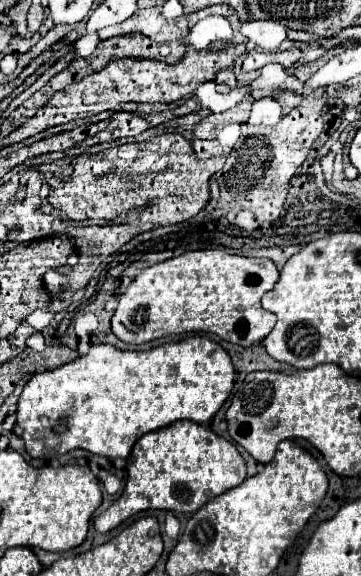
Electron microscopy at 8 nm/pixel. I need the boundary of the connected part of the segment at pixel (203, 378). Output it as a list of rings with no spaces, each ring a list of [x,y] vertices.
[[[206,336],[184,338],[182,342],[162,344],[144,352],[124,352],[110,344],[96,344],[86,356],[80,356],[56,370],[34,374],[18,400],[18,428],[30,456],[40,458],[46,452],[66,454],[82,448],[106,458],[128,458],[134,442],[176,420],[206,424],[226,402],[234,386],[234,366],[228,352]]]

